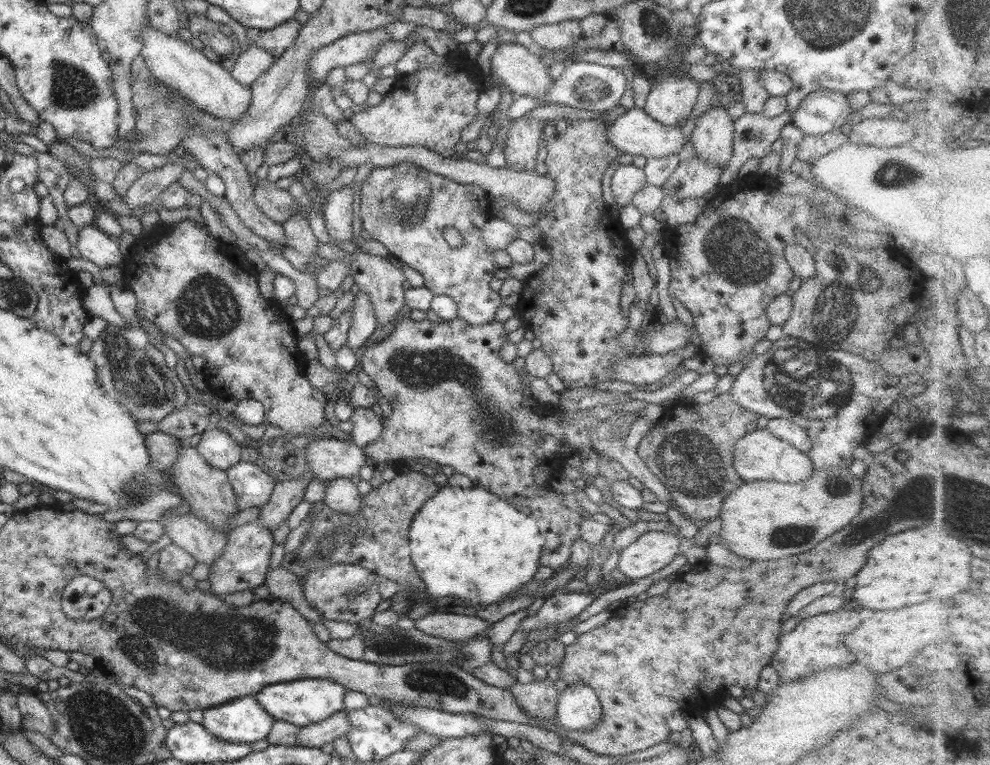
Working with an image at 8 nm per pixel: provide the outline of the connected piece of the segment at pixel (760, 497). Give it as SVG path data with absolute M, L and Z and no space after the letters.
M849 467L814 469L812 476L795 483L744 482L723 500L720 538L728 550L744 560L776 561L806 553L860 514L862 487L863 479L853 475Z

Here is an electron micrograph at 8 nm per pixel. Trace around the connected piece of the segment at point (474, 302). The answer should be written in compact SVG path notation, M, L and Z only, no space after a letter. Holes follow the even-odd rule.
M411 161L398 162L386 168L375 167L361 186L360 211L363 229L371 238L382 242L391 256L406 262L424 277L424 287L434 295L449 296L457 304L457 317L469 322L471 326L480 326L494 321L496 310L504 302L498 291L490 289L488 283L494 278L498 268L493 263L492 250L481 239L482 227L494 214L492 200L486 191L477 185L460 185L430 170L419 168ZM446 226L456 228L465 241L462 247L448 245L442 230Z

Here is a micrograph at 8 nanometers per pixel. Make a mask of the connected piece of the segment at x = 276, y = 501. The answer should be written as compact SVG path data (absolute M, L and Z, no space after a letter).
M307 470L298 479L278 482L270 500L261 507L258 519L262 527L268 528L272 533L288 521L292 510L303 501L304 491L312 479L313 474Z

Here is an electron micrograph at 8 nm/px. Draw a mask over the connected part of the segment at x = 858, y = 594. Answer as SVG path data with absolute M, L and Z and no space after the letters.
M938 528L904 530L900 534L888 536L884 542L874 546L874 550L870 550L866 566L856 576L858 584L856 584L854 598L864 608L872 608L872 610L900 610L904 606L920 604L926 600L948 600L972 586L974 582L972 560L974 560L972 548L964 540L952 536L946 528L944 530L938 530Z

